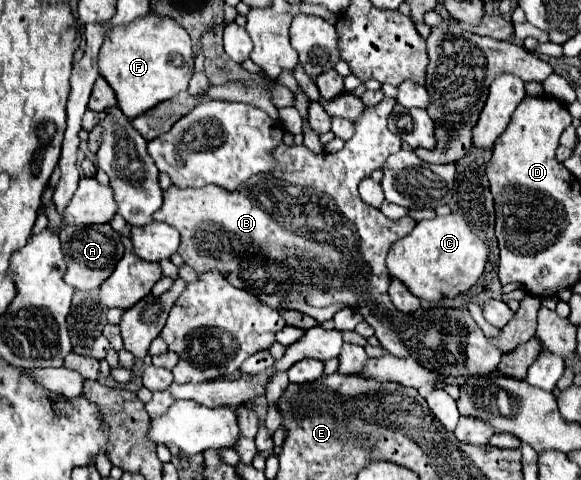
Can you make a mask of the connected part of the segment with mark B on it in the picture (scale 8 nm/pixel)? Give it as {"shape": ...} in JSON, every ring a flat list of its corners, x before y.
{"shape":[[384,98,372,108,366,106,360,120,354,120,354,136,336,154,318,156,306,146,278,146,274,150,274,158,278,160,276,172,252,176,236,192,228,192,220,186,170,186,164,192,164,204,154,214,154,220,166,222,180,232,178,254,198,274,218,268,234,288,258,296,258,300,274,310,292,308,324,322,332,320,338,310,352,308,376,330,380,344,396,358,414,358,420,366,440,374,444,380,492,374,502,360,502,352,488,342,466,308,420,308,414,314,404,314,388,296,390,274,384,264,386,252,394,240,412,232,416,220,410,216,400,220,386,218,360,198,356,184,368,178,376,168,382,168,386,158,400,150,402,140,386,128,394,104,394,98]]}

